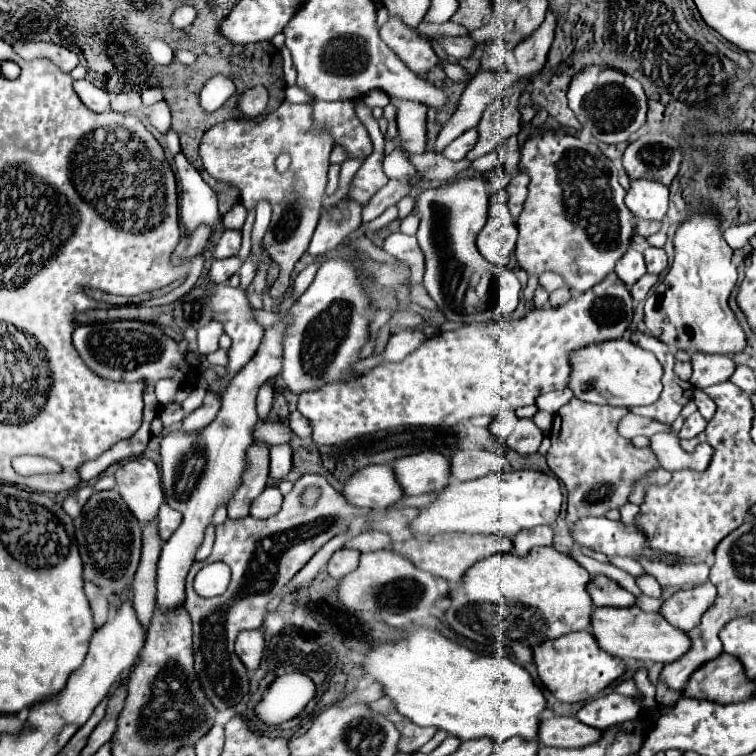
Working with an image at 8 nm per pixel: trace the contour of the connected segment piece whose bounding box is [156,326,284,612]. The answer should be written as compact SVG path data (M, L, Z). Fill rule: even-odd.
M274 326L266 330L262 344L240 374L232 380L230 388L222 394L222 408L210 426L200 432L184 432L172 430L160 442L162 456L162 486L166 502L180 510L184 520L180 528L172 534L168 542L162 546L162 554L158 560L158 594L156 604L162 612L176 610L186 600L186 576L194 564L194 554L198 544L202 544L204 530L210 526L214 512L220 506L226 506L232 494L238 490L242 476L246 472L248 460L246 452L254 444L254 426L258 422L256 416L256 394L258 388L272 376L278 376L282 370L282 326Z

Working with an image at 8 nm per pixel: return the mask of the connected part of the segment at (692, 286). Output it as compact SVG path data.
M704 198L700 202L702 206L692 210L676 230L674 264L648 296L644 324L656 338L688 354L702 350L706 354L732 356L746 346L746 336L728 306L728 298L736 286L736 264L732 262L732 248L720 230L720 214Z

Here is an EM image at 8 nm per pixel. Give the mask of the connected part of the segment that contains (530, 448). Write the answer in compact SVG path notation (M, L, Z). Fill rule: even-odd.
M520 418L512 434L508 436L506 444L516 450L518 454L534 454L542 442L542 430L528 418Z

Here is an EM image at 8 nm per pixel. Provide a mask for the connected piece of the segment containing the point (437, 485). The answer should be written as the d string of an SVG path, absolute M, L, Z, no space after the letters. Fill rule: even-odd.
M422 452L392 464L402 490L408 496L440 492L450 482L450 458L438 452Z

